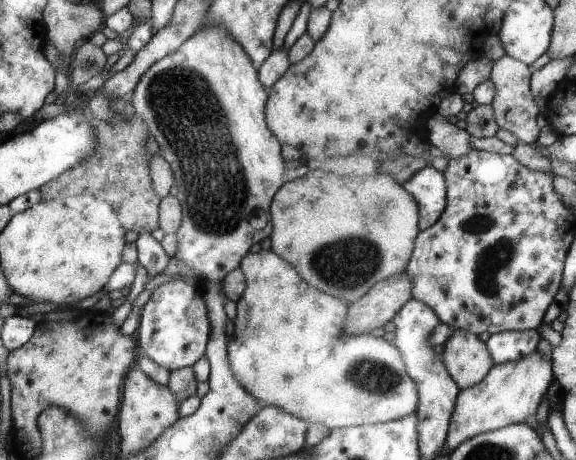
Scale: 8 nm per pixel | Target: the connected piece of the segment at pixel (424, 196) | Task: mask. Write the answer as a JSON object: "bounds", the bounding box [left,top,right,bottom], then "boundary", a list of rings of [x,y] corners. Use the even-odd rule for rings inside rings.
{"bounds":[402,164,446,230],"boundary":[[[430,164],[419,168],[402,184],[415,198],[419,207],[419,230],[427,229],[438,220],[446,206],[446,179]]]}

